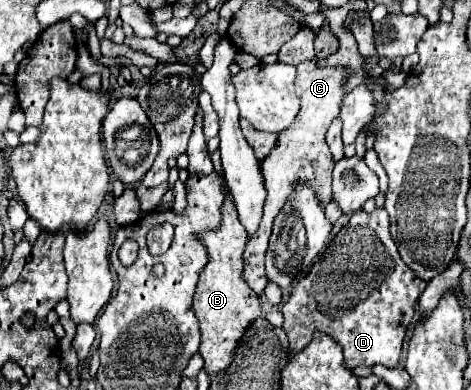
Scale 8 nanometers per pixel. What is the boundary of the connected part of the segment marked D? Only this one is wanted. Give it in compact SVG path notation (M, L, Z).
M375 208L371 214L359 210L321 252L311 272L299 280L291 298L281 306L291 354L297 354L311 340L313 332L321 330L343 346L345 364L351 370L375 364L397 366L407 324L425 288L427 282L415 276L399 256L389 234L387 210Z

